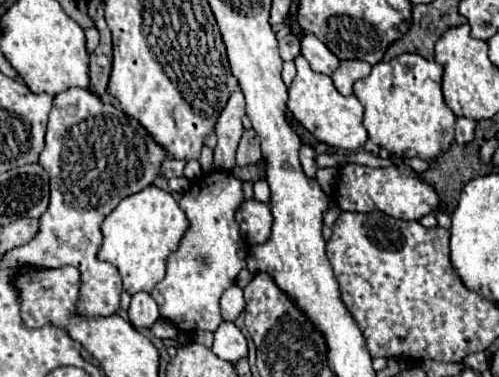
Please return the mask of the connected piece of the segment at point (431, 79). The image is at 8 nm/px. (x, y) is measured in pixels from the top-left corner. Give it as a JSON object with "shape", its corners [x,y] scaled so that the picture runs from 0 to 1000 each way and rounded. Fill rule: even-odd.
{"shape":[[[806,141],[778,167],[754,167],[745,194],[709,220],[709,252],[729,279],[729,337],[737,369],[798,416],[842,416],[870,427],[910,374],[914,305],[886,257],[890,178],[830,141]]]}

